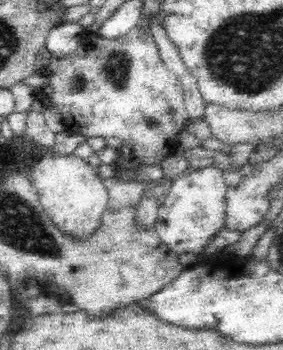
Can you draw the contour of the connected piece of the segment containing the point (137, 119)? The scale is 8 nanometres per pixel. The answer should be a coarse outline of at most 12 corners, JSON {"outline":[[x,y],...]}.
{"outline":[[83,36],[35,99],[70,133],[118,137],[122,182],[179,151],[185,91],[156,40]]}

